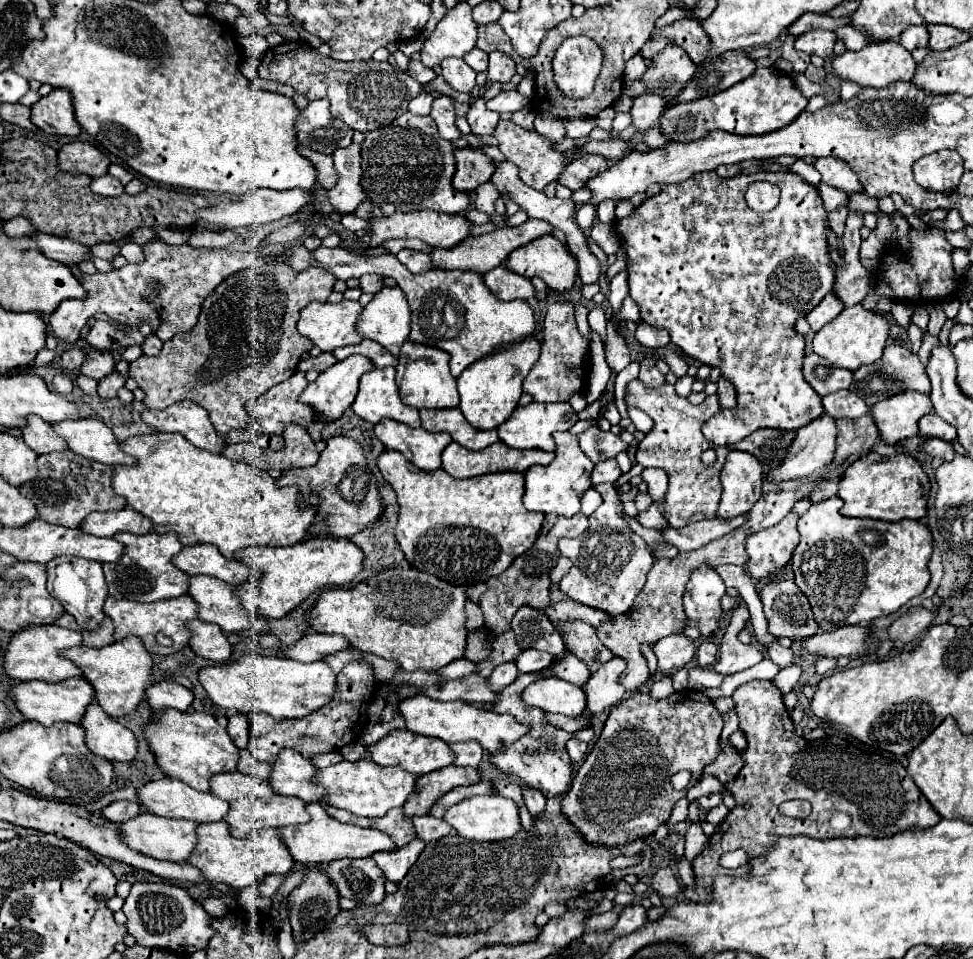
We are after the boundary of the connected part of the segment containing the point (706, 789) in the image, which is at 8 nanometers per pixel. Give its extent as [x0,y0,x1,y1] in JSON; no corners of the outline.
[687,775,723,801]

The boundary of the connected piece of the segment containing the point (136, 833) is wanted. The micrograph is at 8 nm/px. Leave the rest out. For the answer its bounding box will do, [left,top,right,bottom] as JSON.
[119,813,197,861]

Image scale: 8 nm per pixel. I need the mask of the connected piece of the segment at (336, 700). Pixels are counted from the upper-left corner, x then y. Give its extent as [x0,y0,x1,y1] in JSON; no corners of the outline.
[249,661,377,763]

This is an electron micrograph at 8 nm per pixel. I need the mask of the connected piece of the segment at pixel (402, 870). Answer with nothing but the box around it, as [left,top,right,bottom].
[373,839,425,883]

